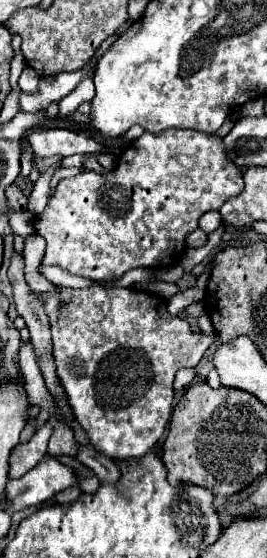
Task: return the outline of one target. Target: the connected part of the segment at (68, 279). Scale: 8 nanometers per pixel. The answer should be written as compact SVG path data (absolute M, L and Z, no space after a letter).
M40 267L40 273L52 281L54 285L60 285L60 287L90 287L94 281L90 279L80 279L60 267Z

